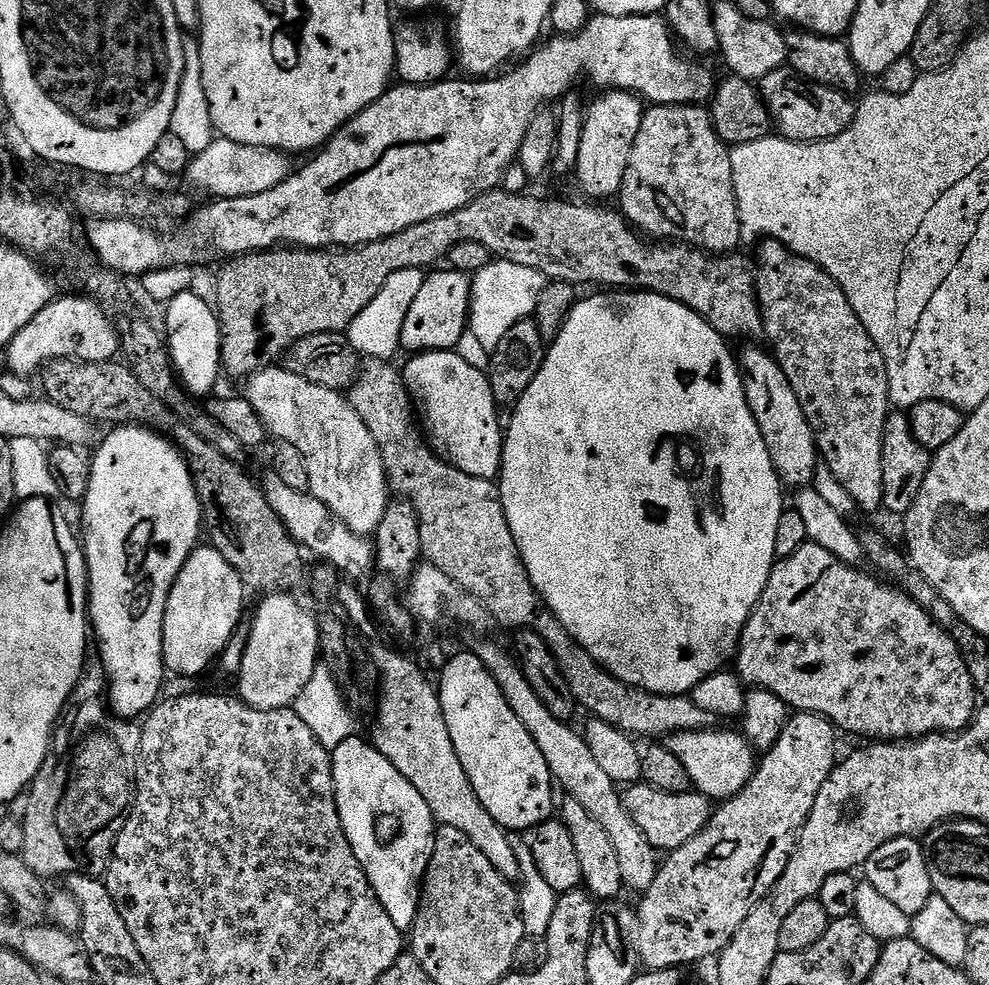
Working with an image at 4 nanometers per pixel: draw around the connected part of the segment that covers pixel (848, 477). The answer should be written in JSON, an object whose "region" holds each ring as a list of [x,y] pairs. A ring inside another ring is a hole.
{"region":[[[765,239],[760,246],[756,256],[754,255],[754,271],[756,274],[756,301],[760,304],[760,313],[764,319],[763,339],[768,340],[767,347],[775,356],[778,366],[782,366],[782,374],[786,374],[786,378],[790,378],[790,386],[794,386],[794,394],[798,394],[798,402],[802,402],[802,410],[810,422],[812,433],[816,439],[816,451],[819,459],[828,464],[831,473],[842,484],[843,489],[850,494],[861,513],[863,511],[872,512],[875,508],[883,509],[882,438],[884,437],[886,418],[890,411],[890,401],[888,399],[888,371],[886,370],[886,362],[882,358],[882,350],[878,350],[878,346],[874,346],[874,338],[870,338],[866,326],[862,326],[858,314],[854,314],[846,294],[842,294],[842,286],[838,286],[838,282],[834,282],[832,276],[826,274],[826,270],[822,270],[814,262],[794,254],[784,244],[779,244],[776,240]]]}

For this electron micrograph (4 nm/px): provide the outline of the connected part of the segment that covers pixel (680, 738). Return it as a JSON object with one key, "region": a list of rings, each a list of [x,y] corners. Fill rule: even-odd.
{"region":[[[677,732],[667,737],[666,747],[686,768],[692,788],[713,802],[730,800],[751,782],[756,773],[757,753],[751,744],[736,732]]]}

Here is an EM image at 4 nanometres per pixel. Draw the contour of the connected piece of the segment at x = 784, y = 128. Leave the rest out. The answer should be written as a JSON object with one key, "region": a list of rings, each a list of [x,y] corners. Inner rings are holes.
{"region":[[[787,66],[766,74],[758,87],[772,116],[775,131],[783,139],[793,140],[796,144],[817,144],[838,138],[838,134],[848,129],[856,117],[857,105],[851,95],[835,92],[821,84],[812,84]]]}

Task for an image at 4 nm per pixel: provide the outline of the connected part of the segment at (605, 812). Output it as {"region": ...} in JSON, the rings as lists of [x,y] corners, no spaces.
{"region":[[[492,644],[475,646],[474,653],[486,666],[494,682],[498,682],[506,702],[510,702],[510,710],[518,714],[518,722],[522,722],[522,726],[530,730],[530,738],[534,738],[534,746],[542,750],[542,758],[546,758],[546,766],[559,791],[561,788],[567,799],[580,803],[606,830],[606,835],[610,837],[610,843],[618,854],[618,866],[622,870],[624,888],[633,888],[636,894],[644,893],[654,882],[658,871],[657,849],[652,848],[650,842],[646,842],[646,834],[642,834],[642,830],[638,830],[638,826],[630,818],[621,789],[614,782],[610,782],[610,778],[598,767],[598,762],[590,754],[590,746],[586,746],[583,735],[577,729],[575,732],[571,723],[554,718],[554,714],[546,710],[542,698],[534,694],[534,686],[526,682],[520,665],[511,655],[506,656],[499,652]]]}

